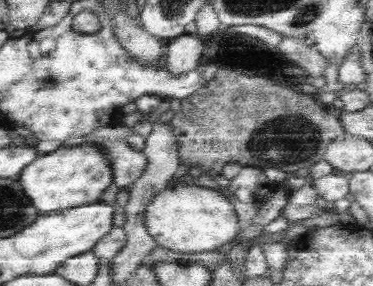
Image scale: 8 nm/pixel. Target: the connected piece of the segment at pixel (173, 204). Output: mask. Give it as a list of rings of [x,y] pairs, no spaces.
[[[196,184],[163,188],[146,207],[143,221],[156,245],[178,253],[218,251],[222,245],[234,241],[244,228],[226,195]]]

